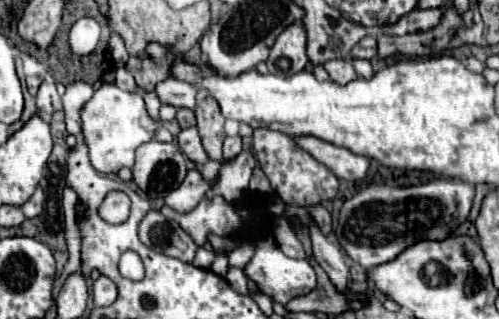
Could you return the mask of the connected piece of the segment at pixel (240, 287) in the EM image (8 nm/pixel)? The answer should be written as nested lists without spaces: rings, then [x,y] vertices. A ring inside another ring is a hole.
[[[229,267],[229,271],[227,271],[227,277],[225,277],[225,279],[229,281],[229,285],[231,285],[237,293],[241,293],[241,295],[247,295],[247,293],[249,293],[247,277],[243,275],[243,271],[241,271],[241,269],[237,269],[237,267]]]

